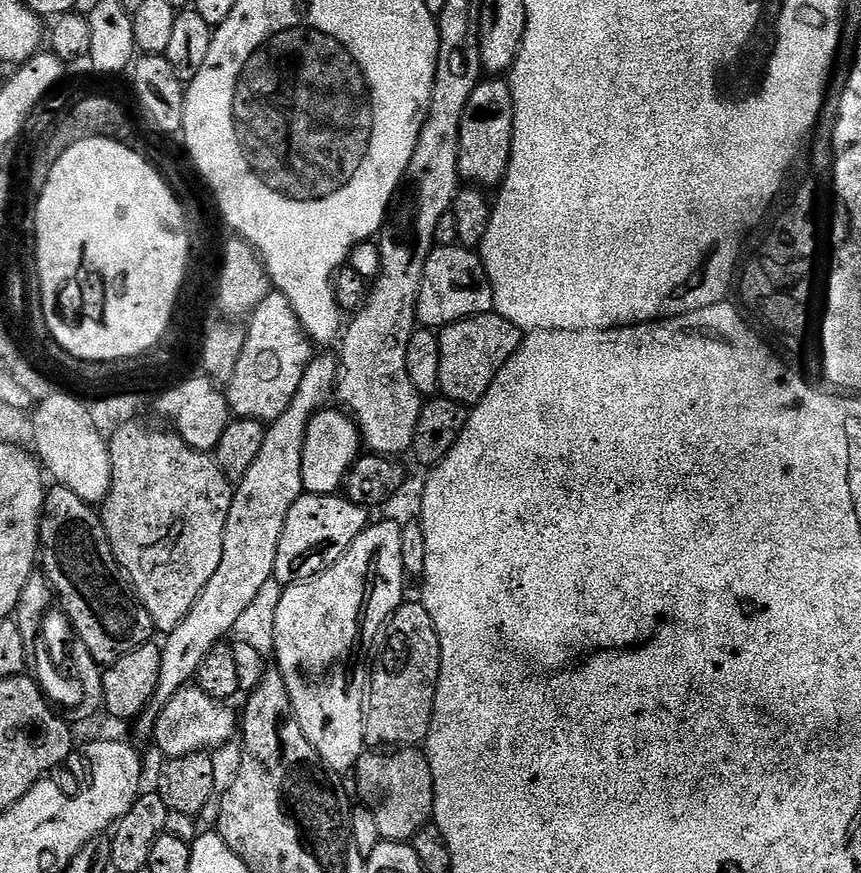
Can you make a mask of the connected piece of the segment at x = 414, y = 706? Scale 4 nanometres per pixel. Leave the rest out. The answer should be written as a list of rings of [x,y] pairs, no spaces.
[[[423,603],[401,604],[394,619],[398,621],[398,628],[402,632],[408,632],[412,638],[412,664],[408,672],[402,672],[402,676],[398,674],[388,684],[380,684],[380,680],[370,680],[371,701],[373,698],[380,708],[372,714],[374,730],[377,730],[382,739],[389,740],[392,744],[423,745],[432,731],[436,691],[440,685],[440,636]]]

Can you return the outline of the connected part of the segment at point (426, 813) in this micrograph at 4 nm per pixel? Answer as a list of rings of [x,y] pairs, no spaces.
[[[365,755],[356,765],[354,777],[360,783],[360,792],[364,795],[363,803],[374,814],[380,827],[380,835],[388,842],[412,842],[421,835],[420,828],[424,828],[434,816],[436,806],[436,790],[432,786],[432,767],[427,759],[416,756],[372,756]]]

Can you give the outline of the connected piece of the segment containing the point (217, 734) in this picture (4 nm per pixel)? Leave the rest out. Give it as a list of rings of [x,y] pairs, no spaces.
[[[185,686],[175,692],[163,705],[164,713],[156,724],[156,740],[168,758],[205,754],[211,748],[220,748],[238,736],[238,716],[228,709],[225,701],[217,700],[199,686]]]

